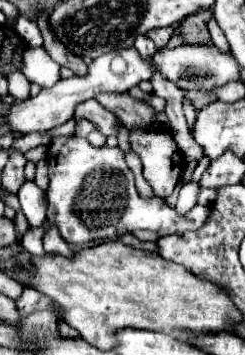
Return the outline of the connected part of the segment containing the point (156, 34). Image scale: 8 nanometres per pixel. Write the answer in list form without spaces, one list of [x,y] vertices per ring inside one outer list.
[[[166,27],[166,29],[152,29],[150,33],[146,33],[154,43],[156,43],[156,47],[158,49],[162,49],[162,47],[166,47],[168,45],[168,41],[170,41],[170,37],[174,35],[174,27]]]

